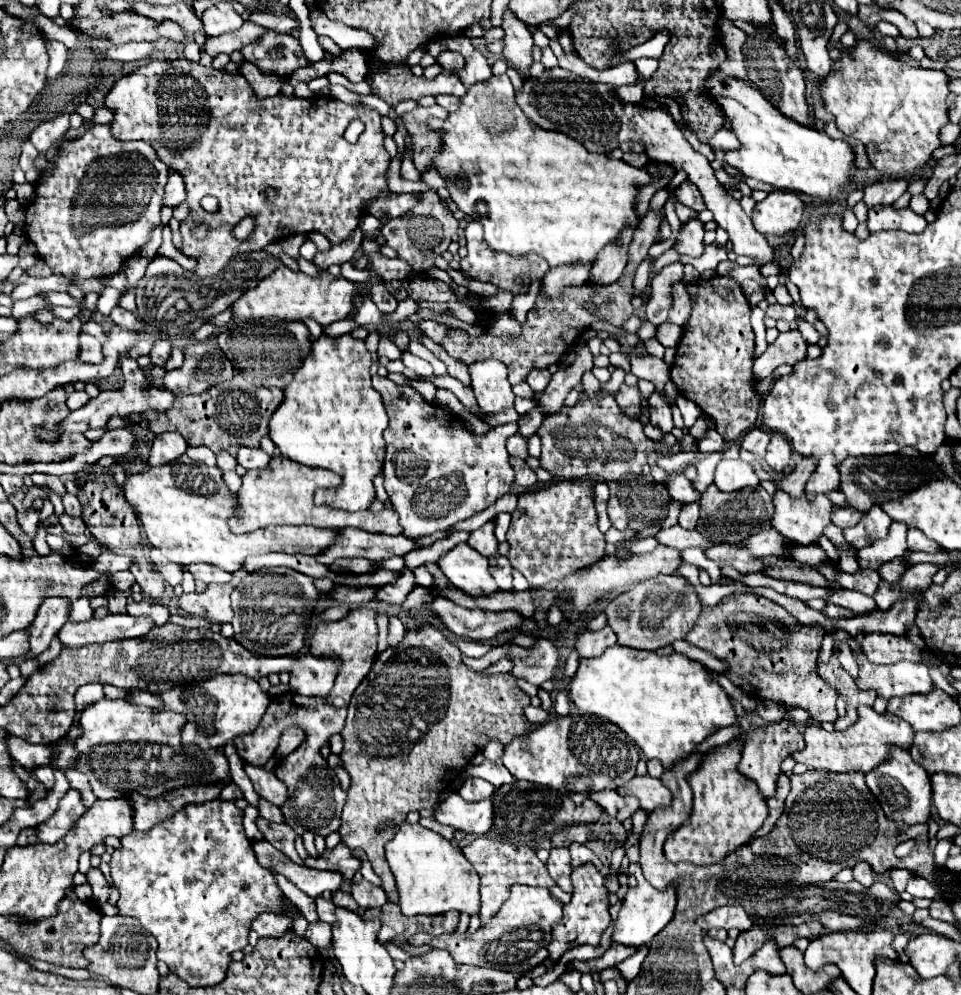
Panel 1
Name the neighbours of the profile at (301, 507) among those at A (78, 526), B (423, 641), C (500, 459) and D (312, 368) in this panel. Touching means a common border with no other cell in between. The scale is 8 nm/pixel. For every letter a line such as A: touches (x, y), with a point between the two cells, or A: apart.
A: apart
B: apart
C: touches (398, 520)
D: touches (322, 486)

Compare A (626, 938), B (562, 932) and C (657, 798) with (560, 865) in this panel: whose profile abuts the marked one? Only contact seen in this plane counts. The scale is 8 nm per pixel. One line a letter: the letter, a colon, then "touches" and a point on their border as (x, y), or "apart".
A: apart
B: touches (571, 880)
C: apart

